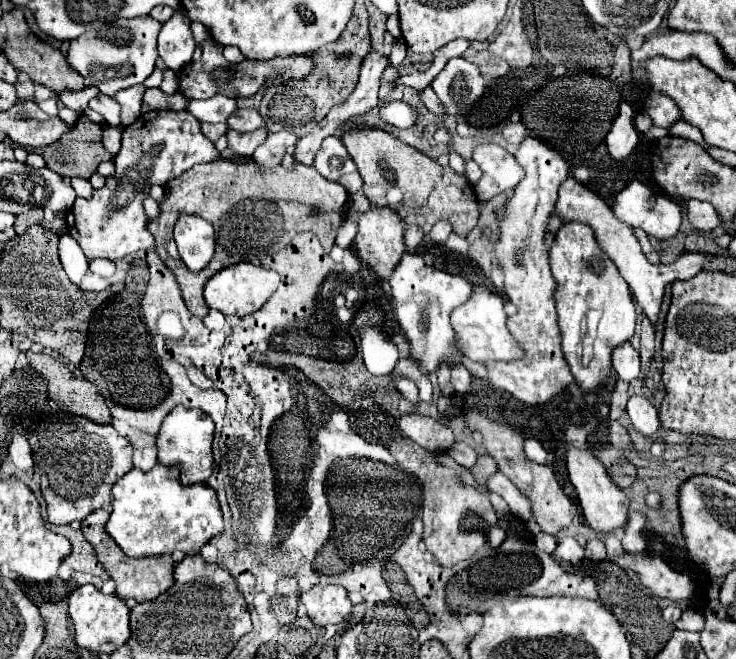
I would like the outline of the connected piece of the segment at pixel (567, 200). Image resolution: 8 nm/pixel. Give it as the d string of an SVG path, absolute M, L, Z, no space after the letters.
M567 178L561 188L559 188L559 200L555 204L553 216L561 218L561 222L581 222L593 228L595 238L599 248L603 248L603 252L613 260L613 264L617 266L619 274L625 278L625 282L629 284L637 304L641 306L641 310L645 312L645 316L649 318L649 322L655 326L659 320L659 310L661 310L661 302L663 302L663 294L665 294L665 286L677 278L691 278L693 274L701 272L703 266L711 260L715 260L713 254L705 254L705 252L683 252L673 264L667 266L655 266L651 264L645 254L641 252L639 240L633 234L633 228L625 222L621 222L609 208L609 204L599 198L595 192L591 192L589 188L585 188L583 184L579 184L575 178Z

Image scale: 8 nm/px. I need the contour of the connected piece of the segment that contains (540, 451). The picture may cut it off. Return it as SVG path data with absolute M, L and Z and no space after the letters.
M525 440L525 456L529 458L529 460L533 460L533 462L541 462L541 464L545 464L545 458L547 458L547 452L545 452L545 448L537 442L537 440Z

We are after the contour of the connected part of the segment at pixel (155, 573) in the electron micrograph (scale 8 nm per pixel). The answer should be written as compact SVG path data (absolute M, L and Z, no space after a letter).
M101 508L97 512L91 512L91 516L87 516L81 522L81 532L85 536L85 540L93 546L97 560L103 564L105 572L109 574L109 578L115 580L115 594L121 600L131 600L135 598L137 602L147 602L157 598L161 592L169 590L173 584L173 560L171 556L149 556L149 558L129 558L121 552L121 548L117 548L115 540L105 532L105 524L109 520L109 510Z

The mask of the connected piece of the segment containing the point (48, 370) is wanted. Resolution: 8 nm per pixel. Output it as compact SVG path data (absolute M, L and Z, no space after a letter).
M27 352L27 360L41 358L39 374L45 378L49 386L49 396L59 402L59 406L77 416L85 416L97 424L111 424L111 412L105 398L97 392L95 384L73 376L67 364L61 358L43 354L43 352Z

